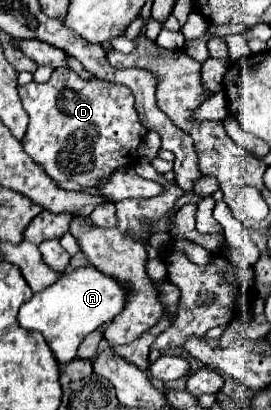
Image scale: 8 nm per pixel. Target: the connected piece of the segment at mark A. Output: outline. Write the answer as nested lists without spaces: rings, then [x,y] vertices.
[[[94,266],[68,270],[56,284],[34,294],[32,300],[22,304],[18,312],[18,324],[26,330],[38,330],[48,342],[60,364],[68,364],[76,358],[76,348],[92,332],[102,328],[102,324],[112,322],[118,316],[126,302],[126,290],[118,280],[102,274]]]

